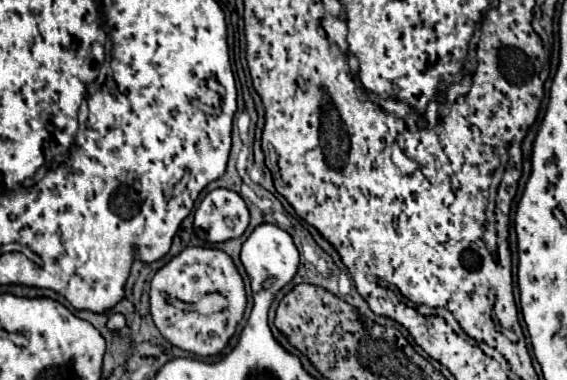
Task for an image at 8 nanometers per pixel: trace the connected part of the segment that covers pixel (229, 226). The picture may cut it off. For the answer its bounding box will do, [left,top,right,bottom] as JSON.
[195,188,249,242]

